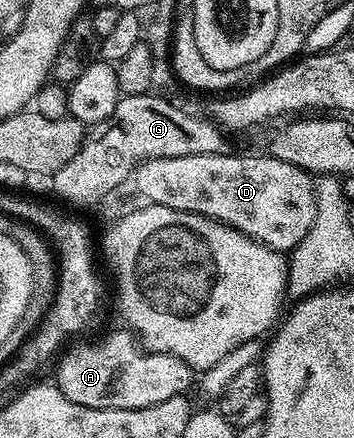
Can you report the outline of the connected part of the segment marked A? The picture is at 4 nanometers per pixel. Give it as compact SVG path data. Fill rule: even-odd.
M122 332L111 333L92 345L72 344L68 353L58 358L53 381L69 403L94 409L140 409L188 392L186 389L193 385L193 370L184 361L168 353L152 353L143 348L134 333Z

